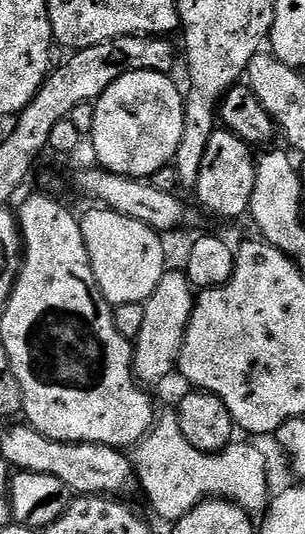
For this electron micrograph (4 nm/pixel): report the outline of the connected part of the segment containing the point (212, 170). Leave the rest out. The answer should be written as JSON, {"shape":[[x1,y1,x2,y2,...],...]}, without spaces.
{"shape":[[217,128,210,136,210,144,206,144,206,156,202,156,202,172,198,172,198,184,194,191,194,197,210,213,220,218,240,218,249,213,257,160,252,150,249,143,223,128]]}

